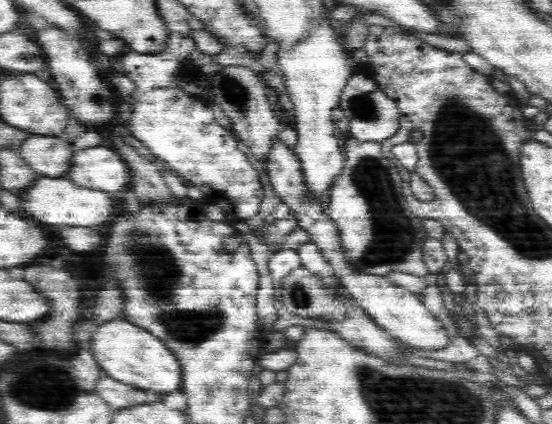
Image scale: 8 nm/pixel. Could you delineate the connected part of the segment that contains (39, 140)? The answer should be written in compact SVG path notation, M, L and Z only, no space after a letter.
M34 135L20 147L22 157L30 168L46 177L58 177L60 173L69 175L72 167L76 149L56 137Z

